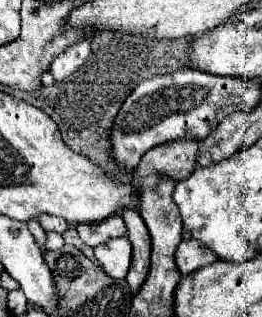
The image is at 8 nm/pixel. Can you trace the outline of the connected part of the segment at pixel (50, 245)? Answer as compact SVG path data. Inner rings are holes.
M48 232L46 234L46 244L44 248L46 250L60 250L64 246L64 236L58 234L58 232Z

